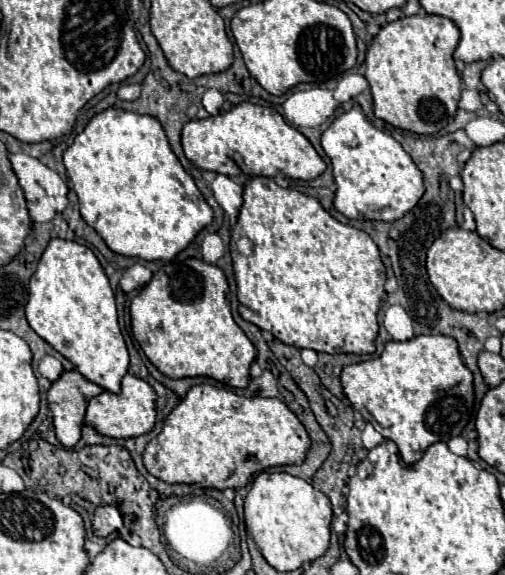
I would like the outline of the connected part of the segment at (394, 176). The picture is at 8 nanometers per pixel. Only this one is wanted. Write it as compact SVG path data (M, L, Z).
M354 105L350 111L340 115L322 133L322 149L330 157L334 169L334 207L348 219L396 221L424 195L422 173L412 157L394 137L374 129L364 119L360 105Z

